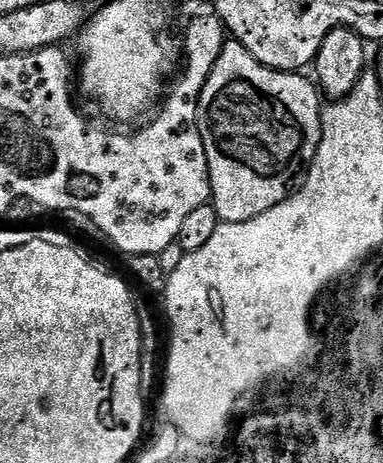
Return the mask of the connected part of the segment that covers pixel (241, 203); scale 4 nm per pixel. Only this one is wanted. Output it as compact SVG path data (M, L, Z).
M224 41L197 104L197 128L205 144L211 181L209 202L215 207L220 222L244 222L253 220L253 216L261 216L261 212L269 212L269 208L289 197L297 179L311 165L323 135L323 106L319 102L321 94L316 83L303 76L299 72L269 68L255 59L240 42Z

